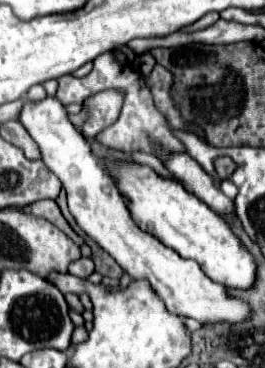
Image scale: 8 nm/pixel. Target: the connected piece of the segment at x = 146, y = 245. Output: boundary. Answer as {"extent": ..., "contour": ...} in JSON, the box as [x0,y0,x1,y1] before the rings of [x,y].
{"extent":[19,96,249,322],"contour":[[[47,96],[41,102],[25,102],[19,112],[19,122],[37,142],[41,160],[61,180],[73,218],[81,230],[93,238],[117,264],[131,276],[131,280],[147,280],[153,292],[165,302],[171,314],[195,318],[199,322],[243,322],[249,318],[249,306],[237,298],[227,296],[227,288],[207,278],[195,260],[181,258],[173,248],[161,244],[153,234],[143,232],[131,218],[123,194],[115,180],[105,172],[103,164],[93,154],[91,144],[71,124],[65,106]]]}

